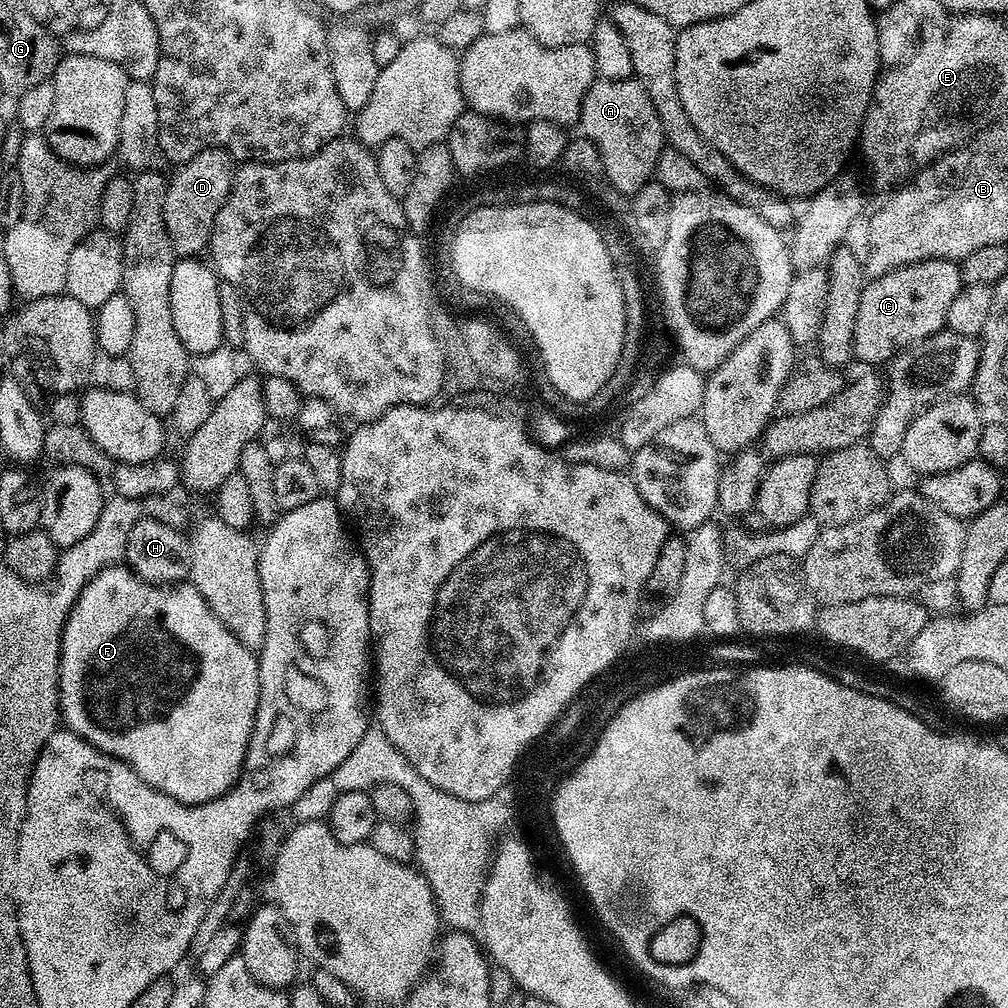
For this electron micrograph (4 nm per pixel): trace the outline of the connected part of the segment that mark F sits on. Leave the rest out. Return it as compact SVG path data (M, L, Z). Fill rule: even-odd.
M113 566L104 568L78 594L70 614L66 618L66 626L60 643L60 714L63 723L74 731L88 744L93 744L99 752L128 764L150 786L159 792L170 794L183 804L201 804L210 802L222 794L226 794L236 785L240 776L240 769L244 766L246 750L250 742L250 734L254 730L254 718L258 710L258 666L257 653L252 652L210 610L210 606L198 594L198 590L190 582L179 584L151 584L141 580L131 568L127 566Z

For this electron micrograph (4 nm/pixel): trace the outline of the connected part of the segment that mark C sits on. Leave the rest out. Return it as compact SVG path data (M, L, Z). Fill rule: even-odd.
M923 260L869 279L854 318L852 350L864 364L884 364L912 344L945 331L950 302L961 290L960 265L955 260Z

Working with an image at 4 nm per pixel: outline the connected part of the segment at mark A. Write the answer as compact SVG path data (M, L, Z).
M633 78L630 80L593 80L586 98L582 102L582 110L578 121L583 135L598 150L604 167L603 179L618 191L631 194L647 184L656 175L656 163L658 154L665 148L662 126L658 122L658 114L654 114L654 106L646 94L646 90L640 81Z

